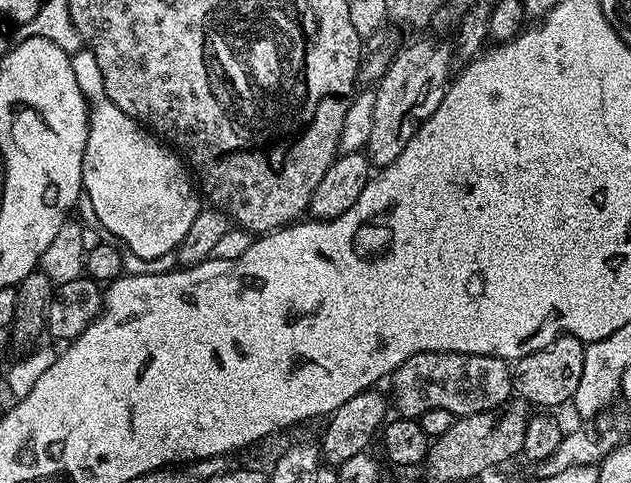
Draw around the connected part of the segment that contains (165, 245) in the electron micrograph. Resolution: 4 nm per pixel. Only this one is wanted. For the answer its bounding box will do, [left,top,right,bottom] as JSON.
[77,64,200,262]

